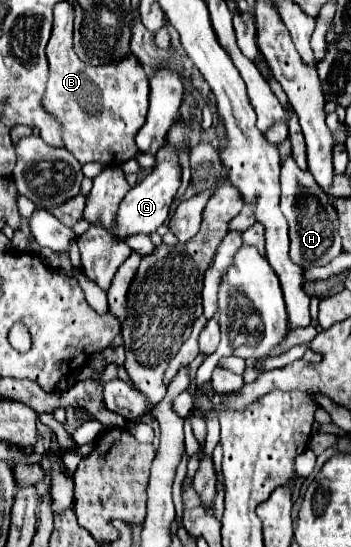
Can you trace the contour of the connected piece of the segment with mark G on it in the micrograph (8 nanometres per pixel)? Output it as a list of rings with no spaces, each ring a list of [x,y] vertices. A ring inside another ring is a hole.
[[[181,119],[177,125],[173,125],[173,129],[169,133],[169,145],[159,149],[159,153],[155,155],[157,165],[153,167],[153,171],[141,183],[137,183],[133,189],[129,189],[129,193],[123,197],[117,217],[115,217],[115,229],[109,231],[115,241],[127,241],[129,237],[133,237],[137,233],[153,235],[157,231],[157,227],[165,223],[173,197],[181,185],[181,165],[177,159],[175,145],[179,145],[181,141],[189,141],[189,133],[191,133],[191,127],[187,125],[185,119]]]

